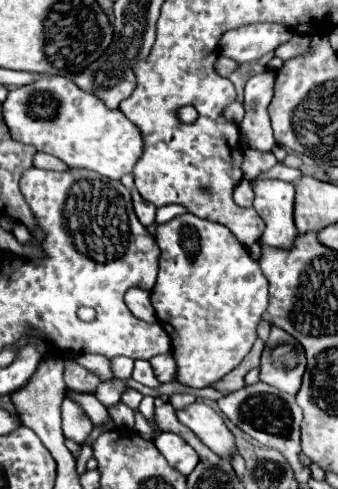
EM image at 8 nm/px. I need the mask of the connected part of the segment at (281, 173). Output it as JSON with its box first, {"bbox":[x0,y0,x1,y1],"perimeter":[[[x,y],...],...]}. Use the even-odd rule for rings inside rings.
{"bbox":[258,162,302,182],"perimeter":[[[276,162],[274,168],[260,174],[258,178],[280,178],[280,180],[286,180],[286,182],[298,182],[302,178],[302,172],[296,170],[296,168],[284,166],[284,162]]]}

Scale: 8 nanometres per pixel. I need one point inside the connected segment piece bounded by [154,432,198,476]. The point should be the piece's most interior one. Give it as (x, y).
(179, 455)

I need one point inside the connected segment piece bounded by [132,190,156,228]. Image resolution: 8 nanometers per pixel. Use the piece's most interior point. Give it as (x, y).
(145, 211)

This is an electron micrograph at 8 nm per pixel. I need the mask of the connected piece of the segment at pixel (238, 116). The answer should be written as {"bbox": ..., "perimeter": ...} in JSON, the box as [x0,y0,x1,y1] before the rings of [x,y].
{"bbox":[224,101,245,124],"perimeter":[[[235,101],[228,105],[224,110],[224,117],[235,124],[239,124],[243,117],[244,117],[245,111],[243,108],[242,103]]]}

